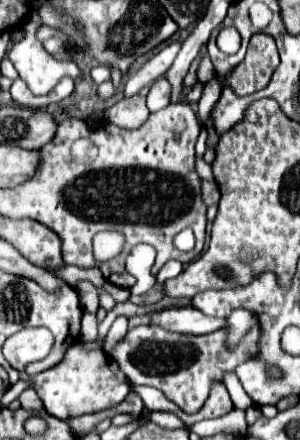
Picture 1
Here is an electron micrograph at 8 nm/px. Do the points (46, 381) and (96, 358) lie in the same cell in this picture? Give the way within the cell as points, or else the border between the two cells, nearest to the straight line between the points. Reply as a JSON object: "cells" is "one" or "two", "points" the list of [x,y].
{"cells":"one","points":[[61,386]]}

